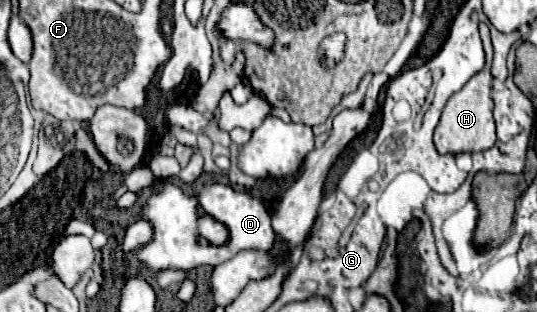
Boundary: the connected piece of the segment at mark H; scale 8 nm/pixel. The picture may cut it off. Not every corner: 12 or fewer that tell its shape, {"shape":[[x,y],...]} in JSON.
{"shape":[[479,24],[485,68],[453,94],[435,128],[439,154],[495,144],[493,46]]}

